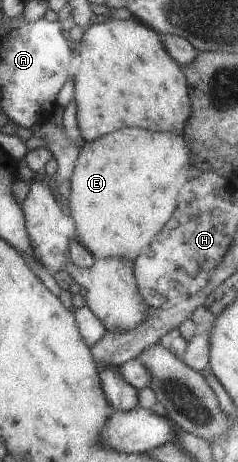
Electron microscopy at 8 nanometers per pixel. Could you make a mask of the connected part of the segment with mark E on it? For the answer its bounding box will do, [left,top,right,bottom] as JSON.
[67,128,193,261]

